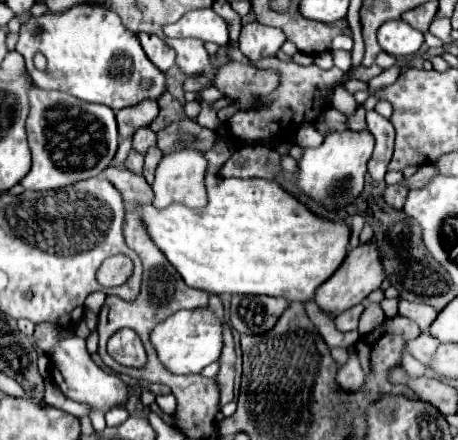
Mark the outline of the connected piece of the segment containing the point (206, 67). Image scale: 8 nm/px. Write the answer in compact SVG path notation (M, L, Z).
M158 31L158 35L166 41L176 51L176 67L186 75L186 77L206 77L208 87L214 87L214 77L218 73L218 67L212 65L208 51L204 49L204 41L186 37L186 39L168 39Z

